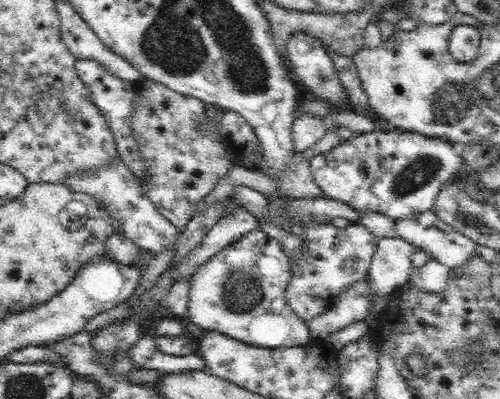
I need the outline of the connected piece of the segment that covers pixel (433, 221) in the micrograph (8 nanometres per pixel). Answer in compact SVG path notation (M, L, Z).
M431 209L425 211L425 213L419 213L419 215L395 221L395 235L408 241L409 244L412 244L417 249L423 250L433 260L450 270L460 268L471 257L476 255L476 244L474 241L461 234L461 232L455 231L447 223L444 223L439 215L435 214Z

